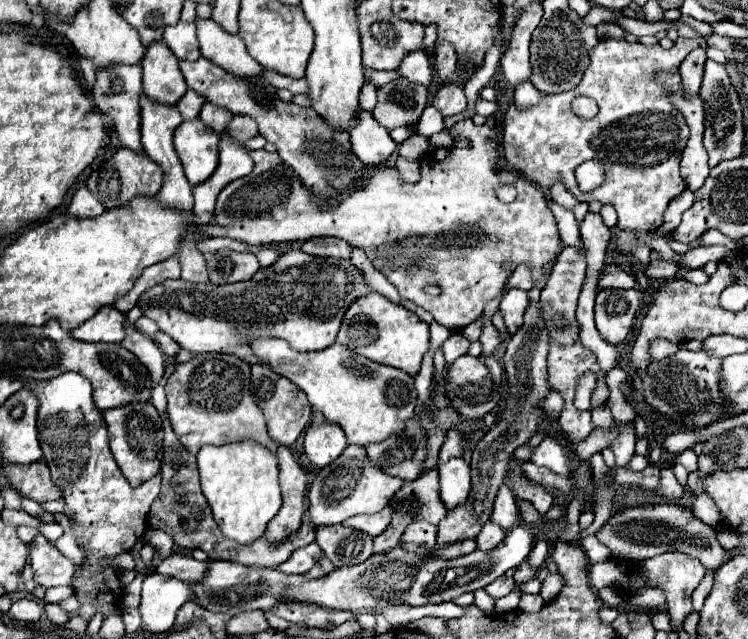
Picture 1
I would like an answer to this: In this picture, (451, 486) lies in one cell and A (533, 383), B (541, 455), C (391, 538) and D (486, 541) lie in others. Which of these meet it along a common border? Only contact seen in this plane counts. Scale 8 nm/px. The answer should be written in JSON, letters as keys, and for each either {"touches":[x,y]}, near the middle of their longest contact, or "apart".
{"A":{"touches":[470,486]},"B":"apart","C":{"touches":[440,490]},"D":"apart"}

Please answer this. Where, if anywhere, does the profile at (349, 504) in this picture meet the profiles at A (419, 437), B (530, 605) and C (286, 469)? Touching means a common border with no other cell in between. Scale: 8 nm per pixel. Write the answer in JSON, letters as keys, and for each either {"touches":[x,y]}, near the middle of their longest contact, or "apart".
{"A":{"touches":[379,468]},"B":"apart","C":{"touches":[307,495]}}

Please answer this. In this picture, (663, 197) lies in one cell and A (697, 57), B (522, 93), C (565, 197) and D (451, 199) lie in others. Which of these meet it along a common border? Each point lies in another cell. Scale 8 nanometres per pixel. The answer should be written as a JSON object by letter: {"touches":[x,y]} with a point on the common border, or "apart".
{"A":{"touches":[687,55]},"B":{"touches":[527,106]},"C":{"touches":[565,187]},"D":{"touches":[513,168]}}

